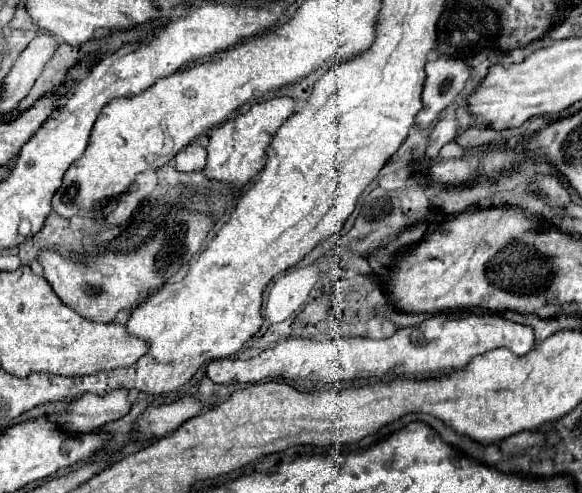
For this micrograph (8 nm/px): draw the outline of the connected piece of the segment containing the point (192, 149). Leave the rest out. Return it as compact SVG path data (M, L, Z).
M190 144L184 150L180 150L174 158L174 168L178 172L194 172L194 170L202 170L202 166L206 164L206 150L202 146Z

